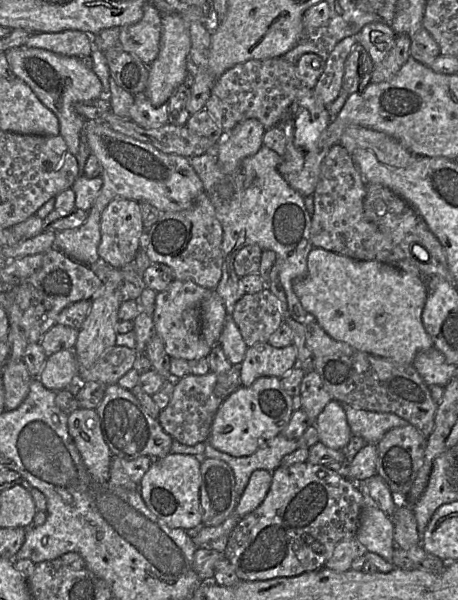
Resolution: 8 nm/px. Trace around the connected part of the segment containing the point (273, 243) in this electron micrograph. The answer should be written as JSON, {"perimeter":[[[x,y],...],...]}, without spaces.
{"perimeter":[[[263,145],[231,174],[225,174],[220,169],[216,150],[187,159],[202,181],[204,192],[210,198],[222,226],[221,278],[214,291],[221,297],[226,314],[233,313],[237,301],[245,294],[235,273],[234,258],[243,247],[257,245],[261,250],[272,250],[276,254],[279,278],[293,307],[294,318],[306,324],[313,322],[314,317],[304,310],[293,291],[294,281],[307,273],[307,258],[313,248],[309,238],[311,216],[302,194],[293,189],[279,172],[282,157]]]}

